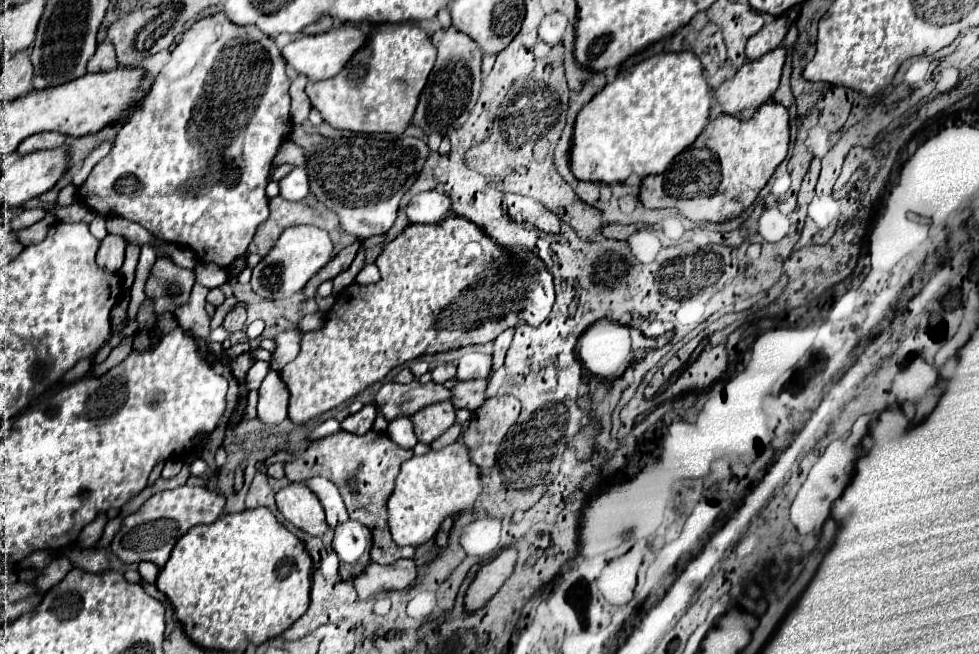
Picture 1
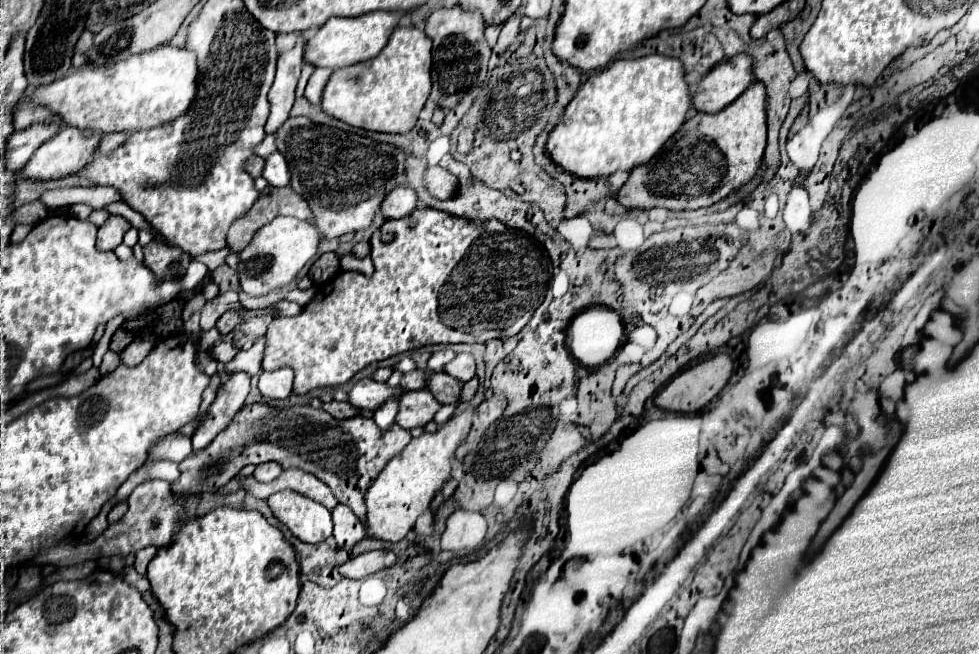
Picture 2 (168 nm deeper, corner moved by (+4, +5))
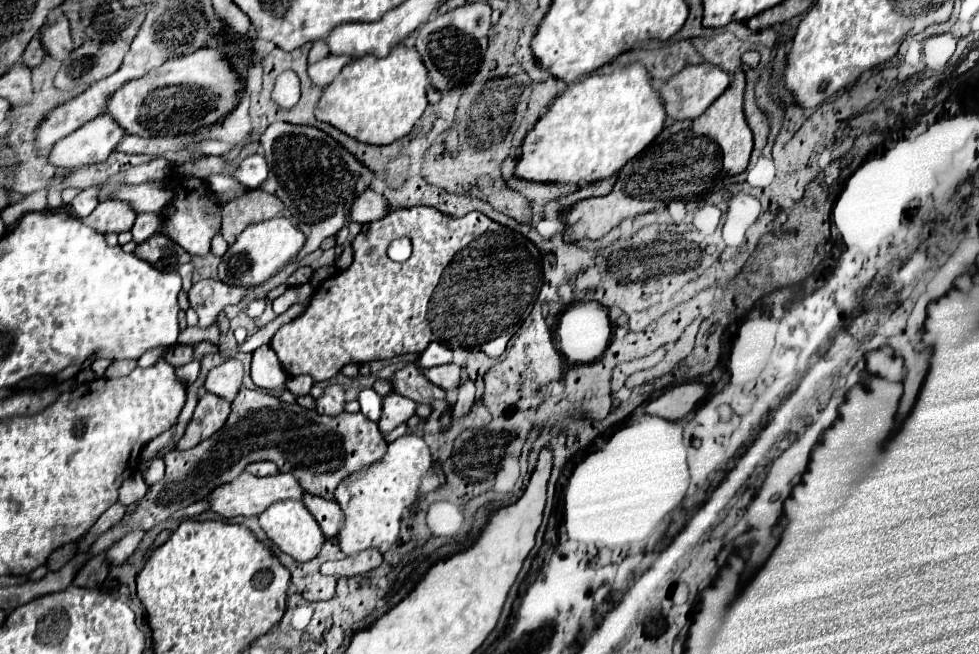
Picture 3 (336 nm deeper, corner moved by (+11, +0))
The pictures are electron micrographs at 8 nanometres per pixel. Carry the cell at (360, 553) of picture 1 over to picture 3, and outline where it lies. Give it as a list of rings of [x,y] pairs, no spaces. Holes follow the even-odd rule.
[[[305,493],[301,501],[311,511],[311,515],[319,523],[319,527],[321,527],[321,531],[323,531],[323,535],[327,539],[331,539],[331,537],[335,537],[339,533],[339,529],[343,525],[343,521],[341,521],[343,513],[341,513],[341,509],[339,509],[339,505],[335,501],[321,499],[321,497],[309,495],[309,493]]]

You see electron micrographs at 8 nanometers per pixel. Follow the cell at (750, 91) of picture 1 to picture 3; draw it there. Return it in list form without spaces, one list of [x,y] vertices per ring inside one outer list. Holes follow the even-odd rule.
[[[711,63],[689,65],[677,75],[673,75],[671,79],[667,79],[667,83],[659,89],[659,95],[665,103],[665,113],[671,119],[697,119],[729,87],[729,83],[731,83],[731,77],[723,69]]]

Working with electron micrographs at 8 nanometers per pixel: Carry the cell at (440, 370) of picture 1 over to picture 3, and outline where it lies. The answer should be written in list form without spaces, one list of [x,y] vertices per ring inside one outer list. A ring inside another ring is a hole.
[[[429,343],[429,347],[419,355],[419,367],[423,369],[429,369],[429,367],[437,367],[437,365],[445,365],[445,363],[451,363],[453,361],[453,355],[451,355],[451,349],[443,347],[441,343]]]

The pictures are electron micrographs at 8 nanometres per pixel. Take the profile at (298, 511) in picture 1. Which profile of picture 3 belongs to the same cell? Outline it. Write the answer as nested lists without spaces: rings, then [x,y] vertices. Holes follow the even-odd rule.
[[[277,501],[273,505],[269,505],[261,515],[259,515],[259,523],[263,527],[263,531],[267,533],[267,537],[287,555],[291,555],[293,559],[297,559],[299,563],[305,563],[313,557],[317,557],[317,553],[321,551],[321,535],[323,531],[319,529],[319,523],[313,519],[313,515],[309,515],[307,507],[301,501]]]

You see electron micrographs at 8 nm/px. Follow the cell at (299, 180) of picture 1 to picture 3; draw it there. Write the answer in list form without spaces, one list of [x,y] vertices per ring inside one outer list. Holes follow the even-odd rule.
[[[255,153],[255,155],[249,155],[247,159],[243,159],[231,173],[233,179],[237,179],[239,183],[247,185],[247,187],[259,187],[269,175],[269,169],[267,169],[267,161],[263,155]]]

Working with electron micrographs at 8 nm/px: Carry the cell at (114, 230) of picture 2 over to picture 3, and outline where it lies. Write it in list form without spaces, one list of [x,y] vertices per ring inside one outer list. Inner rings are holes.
[[[107,199],[107,201],[101,201],[99,207],[91,215],[83,217],[81,221],[105,235],[105,233],[131,231],[135,217],[137,217],[137,213],[133,211],[133,207],[127,201]]]

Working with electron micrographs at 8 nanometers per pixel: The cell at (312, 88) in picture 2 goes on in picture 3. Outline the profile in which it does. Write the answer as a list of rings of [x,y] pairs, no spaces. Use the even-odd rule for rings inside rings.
[[[327,55],[309,67],[309,75],[315,85],[331,83],[341,73],[345,63],[349,63],[349,61],[353,61],[353,59],[349,59],[347,55]]]

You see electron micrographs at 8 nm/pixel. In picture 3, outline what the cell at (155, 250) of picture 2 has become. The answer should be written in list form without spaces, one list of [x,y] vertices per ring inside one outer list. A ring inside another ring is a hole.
[[[159,231],[153,233],[147,241],[139,243],[133,253],[161,271],[175,271],[179,265],[191,259],[189,253],[177,247],[177,243],[171,243],[171,239],[167,235],[161,235]]]

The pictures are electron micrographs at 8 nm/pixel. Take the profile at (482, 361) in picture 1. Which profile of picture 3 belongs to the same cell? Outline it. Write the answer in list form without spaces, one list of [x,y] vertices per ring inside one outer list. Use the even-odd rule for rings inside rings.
[[[455,363],[449,365],[439,365],[439,367],[431,367],[431,369],[423,369],[423,375],[435,383],[437,387],[443,387],[445,391],[459,387],[461,383],[461,367]]]

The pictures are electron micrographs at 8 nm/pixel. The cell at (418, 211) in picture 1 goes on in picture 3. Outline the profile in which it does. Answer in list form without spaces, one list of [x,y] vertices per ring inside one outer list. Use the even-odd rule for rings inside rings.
[[[369,189],[369,191],[363,191],[357,197],[357,203],[353,203],[353,207],[349,209],[349,221],[361,223],[361,225],[373,223],[381,219],[385,213],[389,213],[389,205],[385,203],[385,197]]]

